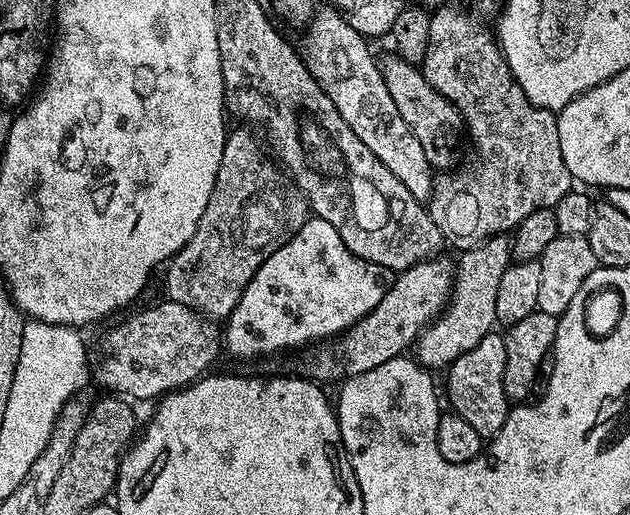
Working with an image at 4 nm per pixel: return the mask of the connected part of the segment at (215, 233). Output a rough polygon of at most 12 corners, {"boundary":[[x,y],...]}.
{"boundary":[[246,129],[164,269],[165,296],[230,316],[311,216]]}

